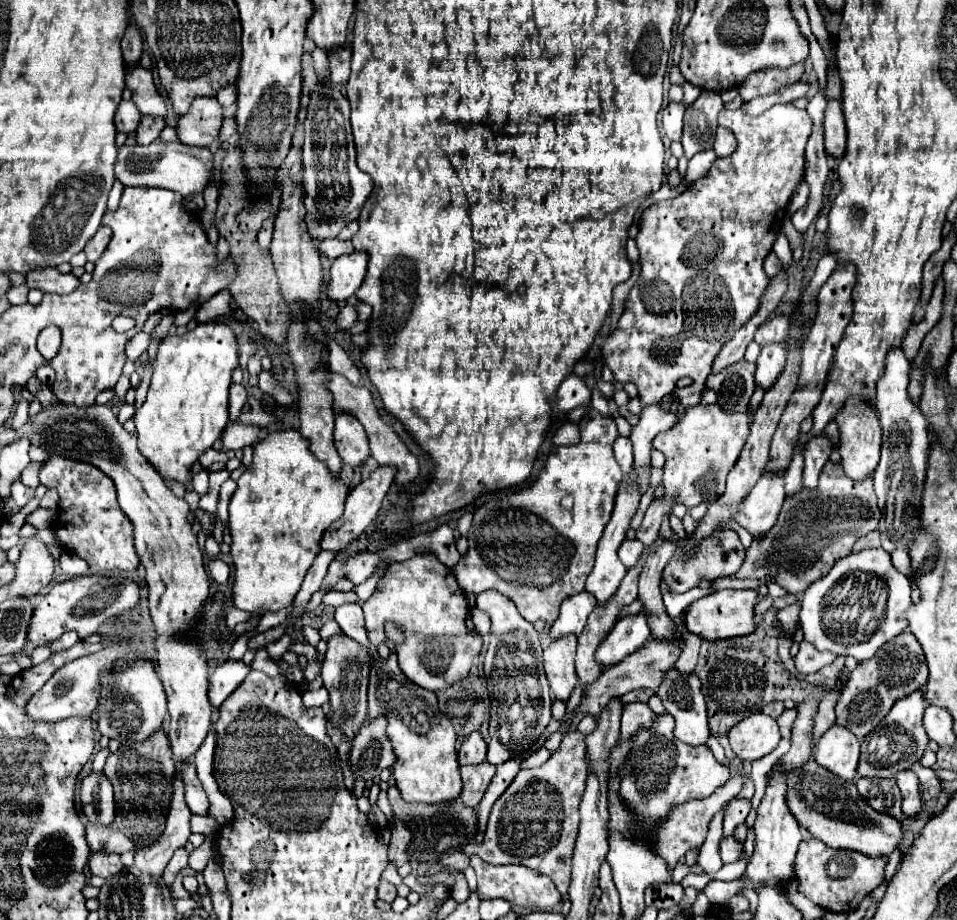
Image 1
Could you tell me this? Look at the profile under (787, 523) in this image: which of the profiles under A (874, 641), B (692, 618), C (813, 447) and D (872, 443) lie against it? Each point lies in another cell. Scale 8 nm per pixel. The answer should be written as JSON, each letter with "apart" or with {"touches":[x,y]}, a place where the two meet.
{"A":{"touches":[824,574]},"B":{"touches":[735,588]},"C":{"touches":[818,478]},"D":{"touches":[851,477]}}

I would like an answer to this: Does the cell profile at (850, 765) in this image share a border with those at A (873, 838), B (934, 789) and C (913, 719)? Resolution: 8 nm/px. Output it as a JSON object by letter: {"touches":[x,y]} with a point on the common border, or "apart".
{"A":{"touches":[831,771]},"B":"apart","C":{"touches":[859,758]}}

